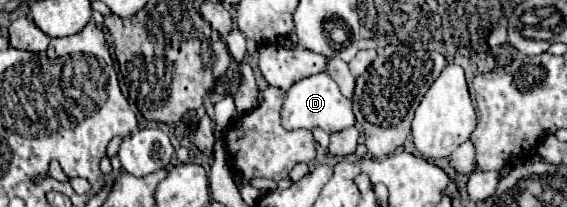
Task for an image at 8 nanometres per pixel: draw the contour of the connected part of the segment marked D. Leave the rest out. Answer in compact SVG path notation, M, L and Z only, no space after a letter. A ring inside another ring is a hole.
M315 73L301 81L297 81L285 95L281 107L281 125L287 131L295 129L323 129L325 133L337 133L351 125L355 125L355 117L351 111L351 103L347 97L341 95L337 83L327 73Z

